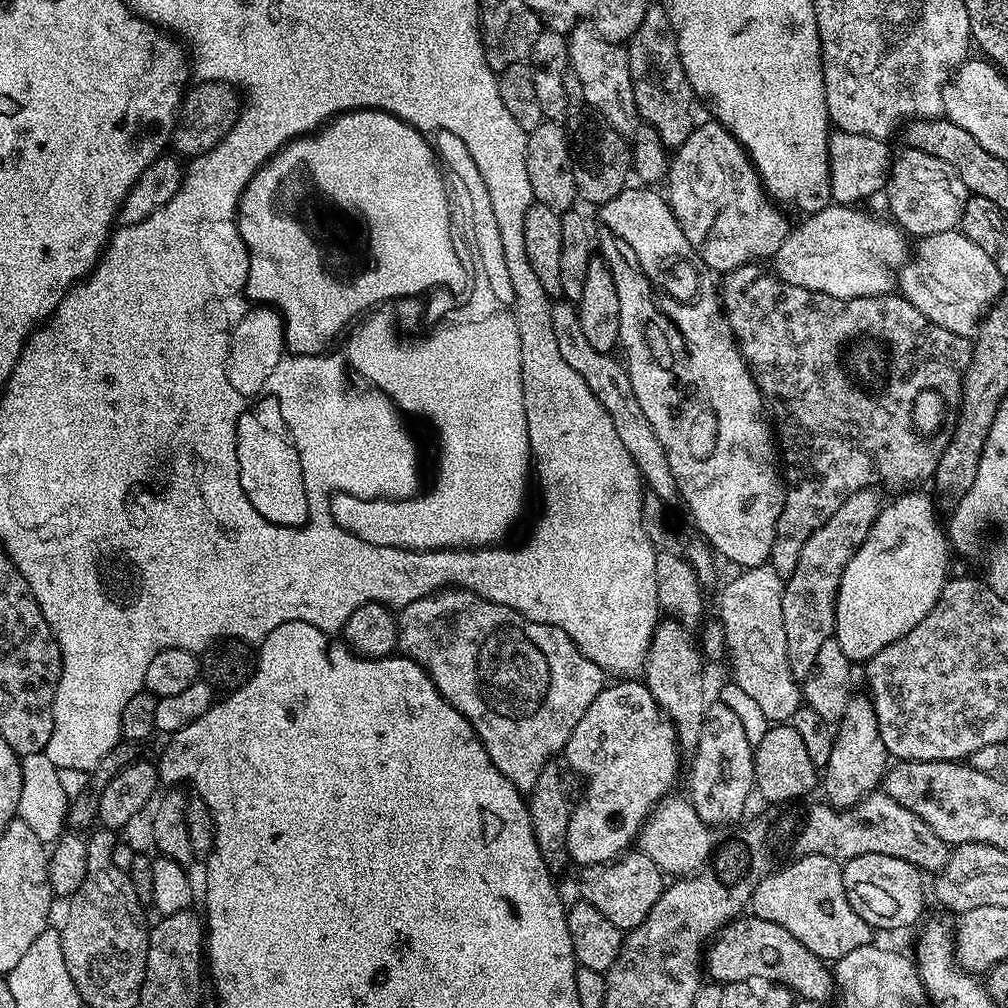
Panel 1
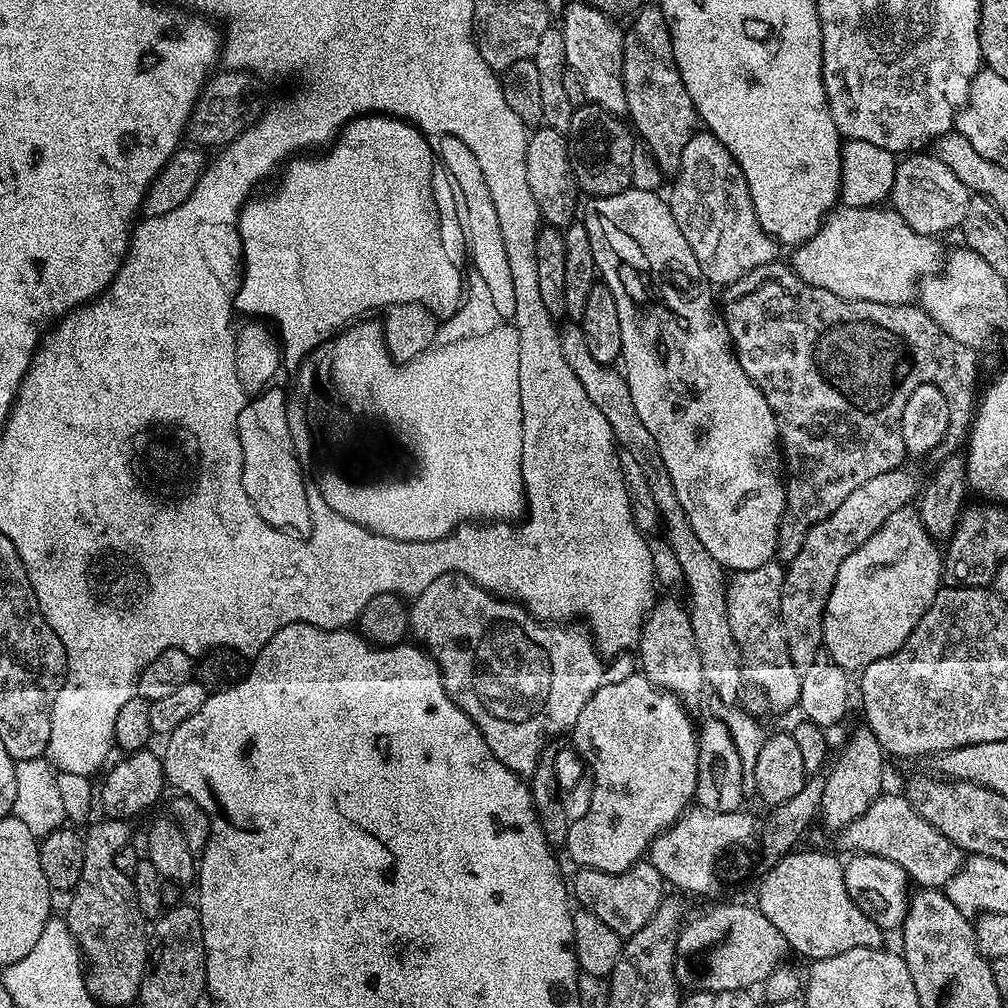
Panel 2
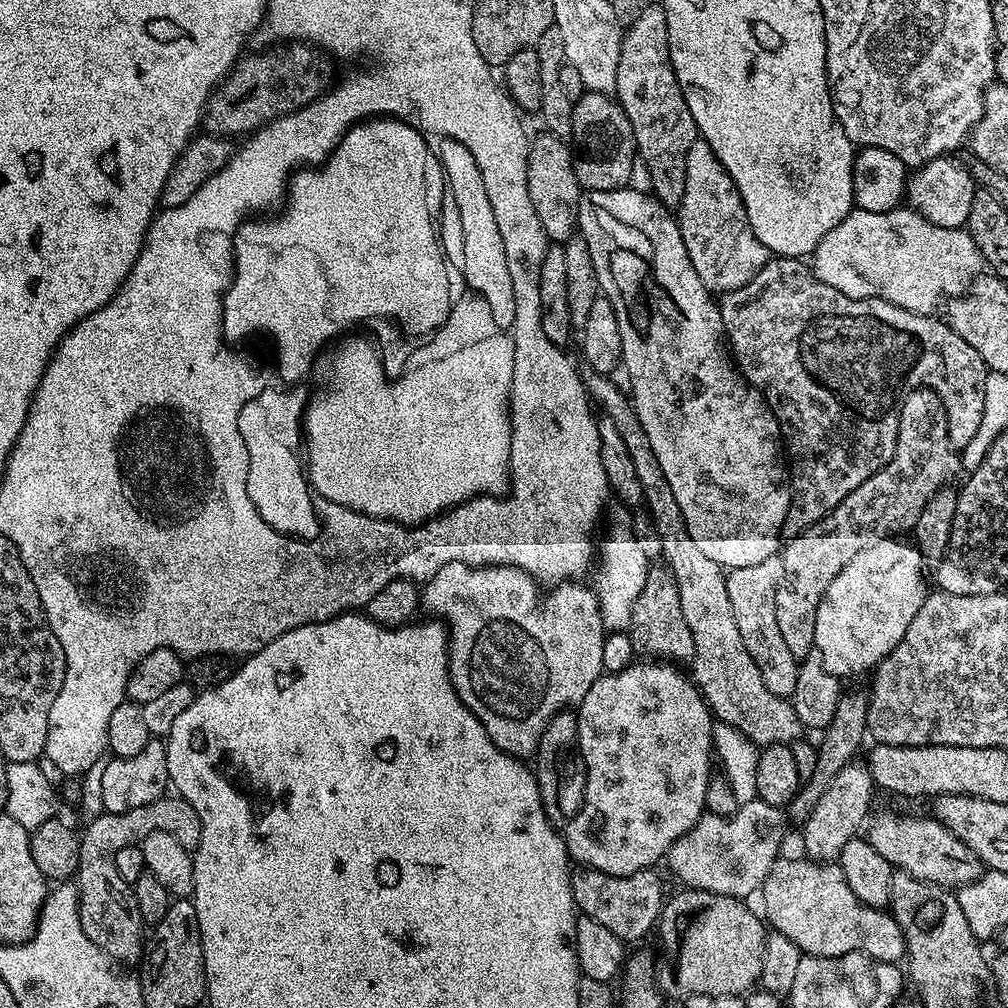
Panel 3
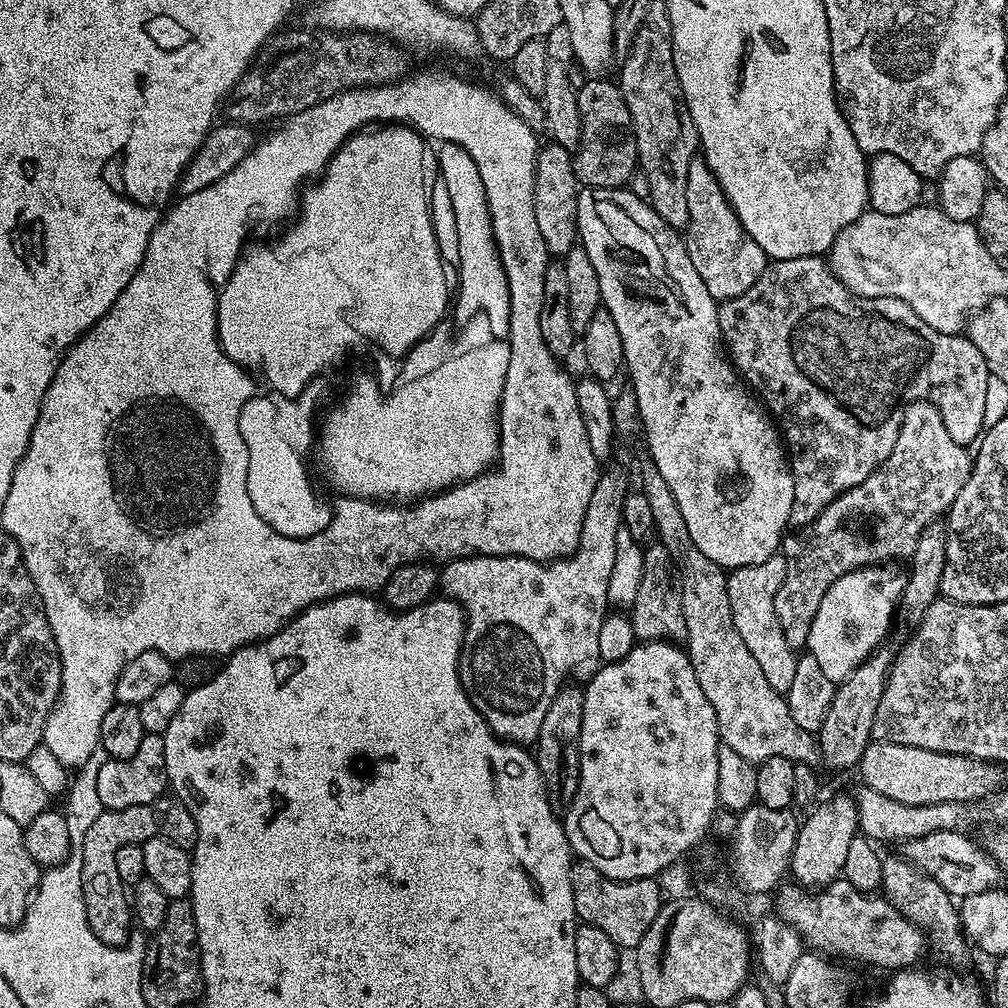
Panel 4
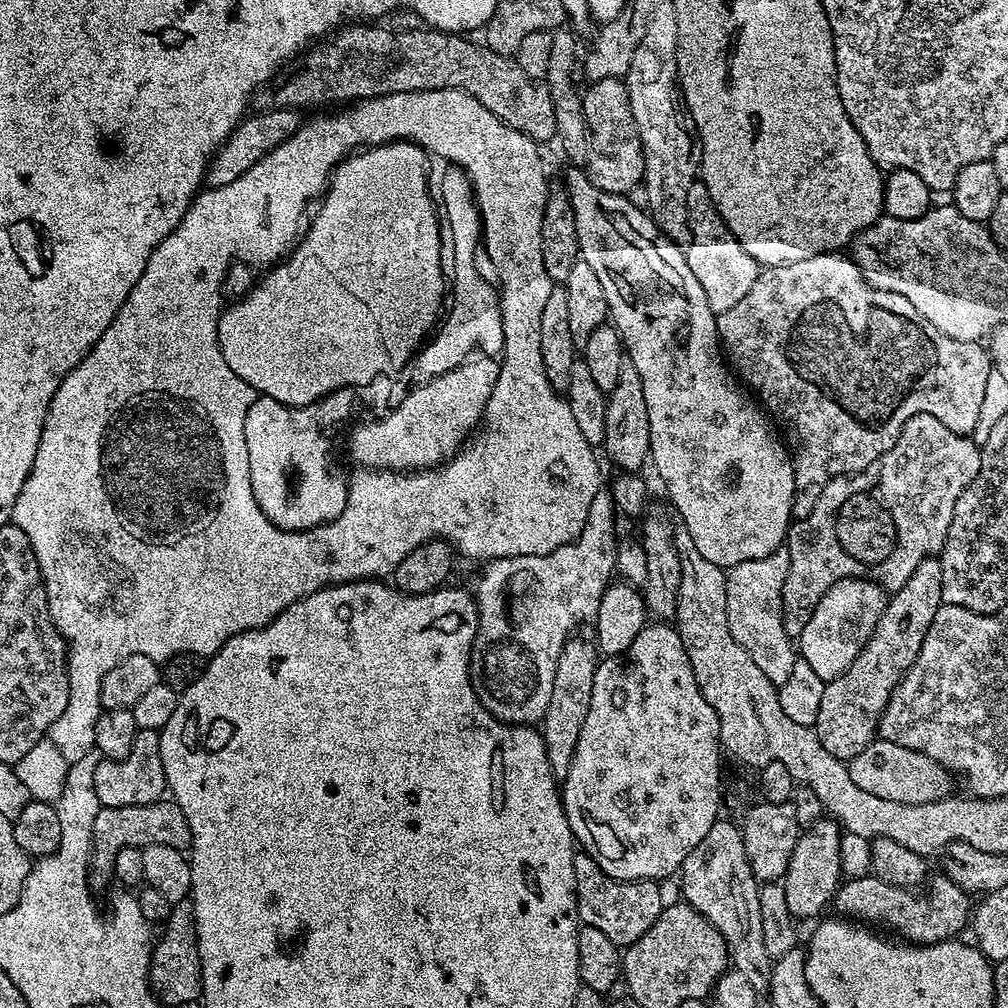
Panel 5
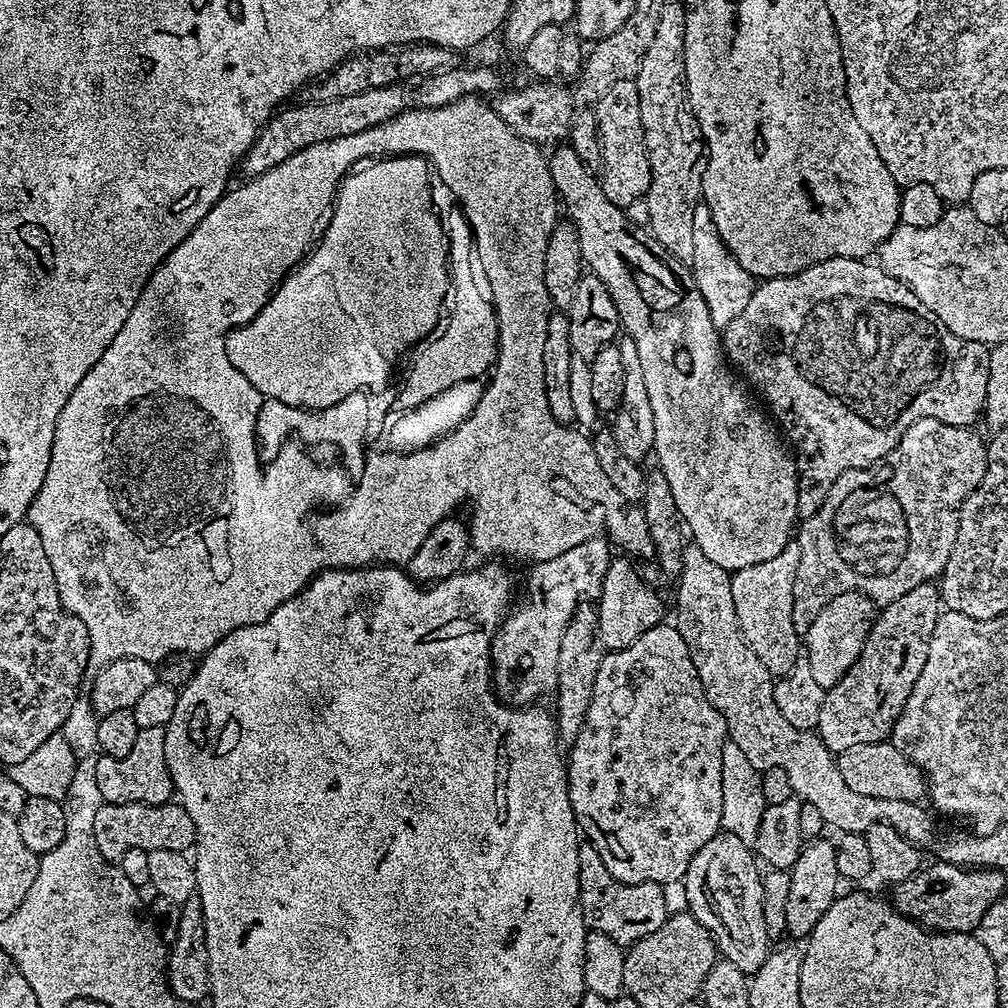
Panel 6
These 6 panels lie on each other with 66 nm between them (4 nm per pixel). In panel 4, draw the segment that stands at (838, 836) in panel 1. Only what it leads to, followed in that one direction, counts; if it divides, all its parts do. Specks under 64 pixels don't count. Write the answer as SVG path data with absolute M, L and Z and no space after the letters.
M938 830L934 834L926 834L922 838L905 840L902 844L904 859L918 866L918 870L925 872L942 890L946 890L953 898L963 898L988 892L1001 883L1002 873L998 862L988 853L983 843L968 837L964 830Z

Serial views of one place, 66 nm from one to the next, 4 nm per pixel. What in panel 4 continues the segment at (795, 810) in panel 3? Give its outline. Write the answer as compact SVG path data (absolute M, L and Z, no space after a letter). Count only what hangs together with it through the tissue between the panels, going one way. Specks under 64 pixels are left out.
M881 646L871 656L866 657L847 678L836 684L836 693L830 702L830 708L826 710L818 733L818 756L821 761L824 759L826 767L855 769L859 765L866 745L873 743L874 714L878 710L878 702L882 698L882 690L888 681L888 672L892 669L893 659L893 649Z

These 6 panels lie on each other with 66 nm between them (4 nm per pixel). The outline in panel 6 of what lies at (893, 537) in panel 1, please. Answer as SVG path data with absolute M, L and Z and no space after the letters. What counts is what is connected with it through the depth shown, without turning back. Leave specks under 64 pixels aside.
M859 590L838 594L818 613L806 630L805 636L808 637L805 640L803 637L802 640L803 647L804 644L808 647L806 662L810 666L810 674L814 676L814 682L818 682L818 686L826 690L834 687L844 677L846 670L854 666L858 654L862 654L862 646L877 615L877 605Z

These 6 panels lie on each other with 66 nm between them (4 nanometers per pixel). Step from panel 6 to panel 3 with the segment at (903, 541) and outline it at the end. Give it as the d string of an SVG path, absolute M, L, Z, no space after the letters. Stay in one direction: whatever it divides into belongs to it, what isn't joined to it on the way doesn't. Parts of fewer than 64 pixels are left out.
M919 388L914 390L907 398L902 406L902 414L900 415L900 425L898 426L898 442L894 450L894 458L882 470L878 470L870 478L866 478L866 482L862 482L862 486L858 486L858 490L850 493L838 507L829 512L827 516L823 516L814 526L810 526L801 536L791 537L783 545L782 548L782 582L778 586L778 594L776 595L776 613L778 614L778 631L782 634L782 639L786 641L786 646L790 650L790 654L794 654L797 662L806 659L806 657L814 651L814 618L818 614L818 606L822 602L822 598L826 594L826 589L830 587L830 582L834 582L834 578L838 578L838 570L842 570L842 566L846 566L846 562L850 562L850 558L854 558L854 554L858 554L862 550L866 550L868 546L875 543L876 540L885 539L889 534L904 534L918 522L918 518L922 514L922 510L926 510L926 504L934 498L934 494L940 491L949 483L948 480L952 476L952 471L956 468L956 460L958 464L958 456L954 451L950 438L948 437L948 406L933 388Z

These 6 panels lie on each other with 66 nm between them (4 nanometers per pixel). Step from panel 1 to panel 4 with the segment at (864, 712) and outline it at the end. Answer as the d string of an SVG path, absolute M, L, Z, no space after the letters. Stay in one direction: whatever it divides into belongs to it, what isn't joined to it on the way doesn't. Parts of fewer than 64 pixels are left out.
M851 795L836 796L825 804L817 803L807 815L805 820L799 821L796 829L790 876L802 888L819 890L843 873L846 850L858 835L855 801Z

